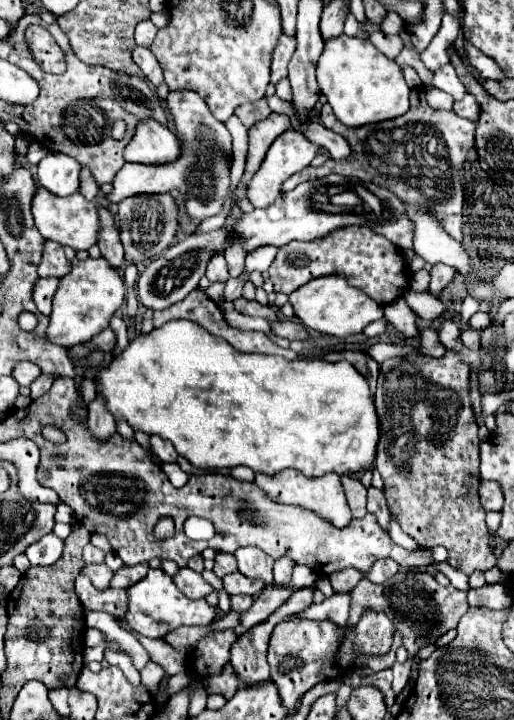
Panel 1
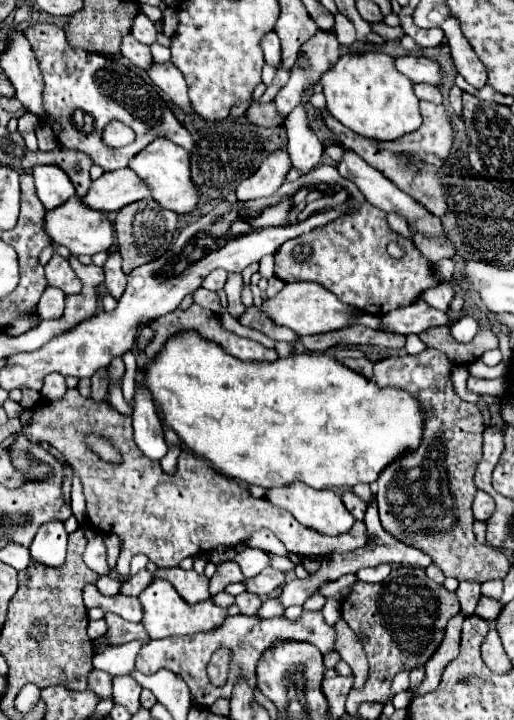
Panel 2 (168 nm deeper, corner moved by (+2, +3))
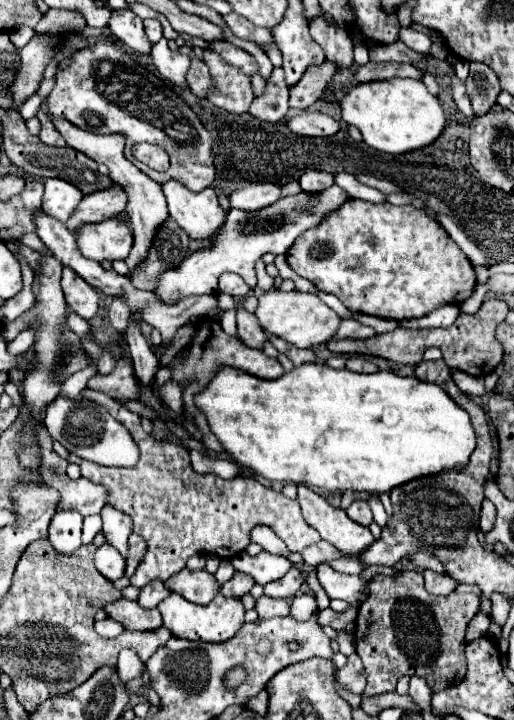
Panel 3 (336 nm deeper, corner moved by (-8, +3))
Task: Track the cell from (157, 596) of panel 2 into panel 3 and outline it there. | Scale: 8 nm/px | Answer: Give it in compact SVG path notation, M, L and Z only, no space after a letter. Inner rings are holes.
M170 592L168 598L164 598L158 604L158 610L162 614L164 626L176 636L176 638L186 638L186 640L202 640L202 642L224 642L232 638L240 626L244 624L244 606L238 598L226 598L218 594L208 606L196 606L182 598L176 592Z

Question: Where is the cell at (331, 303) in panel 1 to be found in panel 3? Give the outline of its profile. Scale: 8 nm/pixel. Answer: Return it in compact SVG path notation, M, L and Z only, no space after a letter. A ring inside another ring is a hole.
M276 288L258 296L256 318L266 334L280 336L298 348L314 348L318 344L328 342L332 336L336 336L342 320L330 306L326 306L312 292L300 292L300 290L280 292Z

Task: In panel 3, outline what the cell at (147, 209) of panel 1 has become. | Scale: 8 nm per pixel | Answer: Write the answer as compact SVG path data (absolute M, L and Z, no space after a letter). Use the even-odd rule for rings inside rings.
M168 218L162 226L158 226L156 236L148 248L148 256L130 274L132 286L140 290L152 290L152 284L160 272L174 268L188 256L188 244L188 234L172 218Z

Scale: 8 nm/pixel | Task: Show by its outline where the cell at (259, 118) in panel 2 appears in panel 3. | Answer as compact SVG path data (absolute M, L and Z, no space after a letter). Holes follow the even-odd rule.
M302 112L290 118L288 128L300 136L332 136L340 130L340 124L322 112Z

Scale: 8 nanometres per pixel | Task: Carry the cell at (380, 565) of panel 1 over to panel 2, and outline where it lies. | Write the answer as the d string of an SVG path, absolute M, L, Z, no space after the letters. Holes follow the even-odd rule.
M388 564L374 566L374 568L362 568L362 570L356 572L358 580L362 580L362 582L382 582L388 574L390 574L390 566Z

